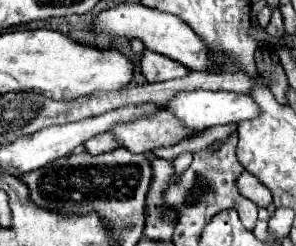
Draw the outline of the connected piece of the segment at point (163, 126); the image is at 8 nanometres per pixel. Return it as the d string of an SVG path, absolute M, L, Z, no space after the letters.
M156 110L150 116L142 116L130 122L114 124L108 130L120 144L132 154L148 154L154 148L176 144L176 140L184 136L192 136L188 128L180 128L172 116L164 110Z

